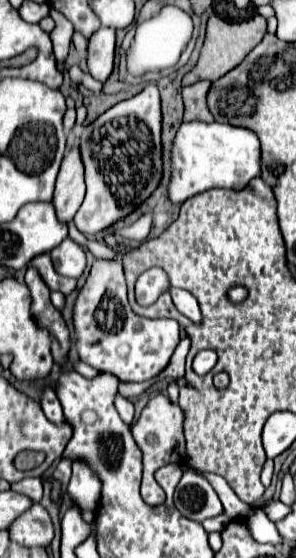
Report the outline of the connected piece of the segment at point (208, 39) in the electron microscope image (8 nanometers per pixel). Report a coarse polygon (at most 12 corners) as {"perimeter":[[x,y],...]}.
{"perimeter":[[207,20],[197,66],[183,86],[215,82],[263,40],[267,20]]}

